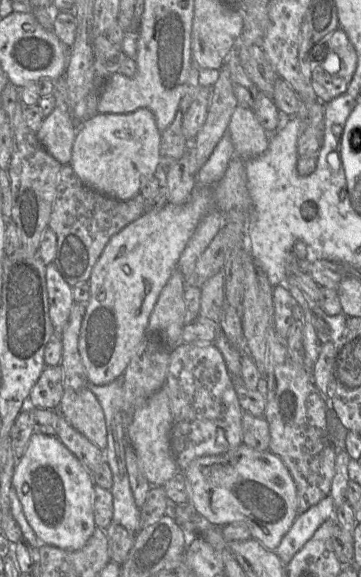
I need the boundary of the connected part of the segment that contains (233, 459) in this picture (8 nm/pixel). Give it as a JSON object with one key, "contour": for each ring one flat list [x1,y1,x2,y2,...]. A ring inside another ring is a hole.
{"contour":[[242,443,227,453,194,459,183,473,187,481,189,503,200,515,218,528,229,524,245,524,252,538,268,550,277,549,298,516,295,482,283,461,269,450,258,451]]}

